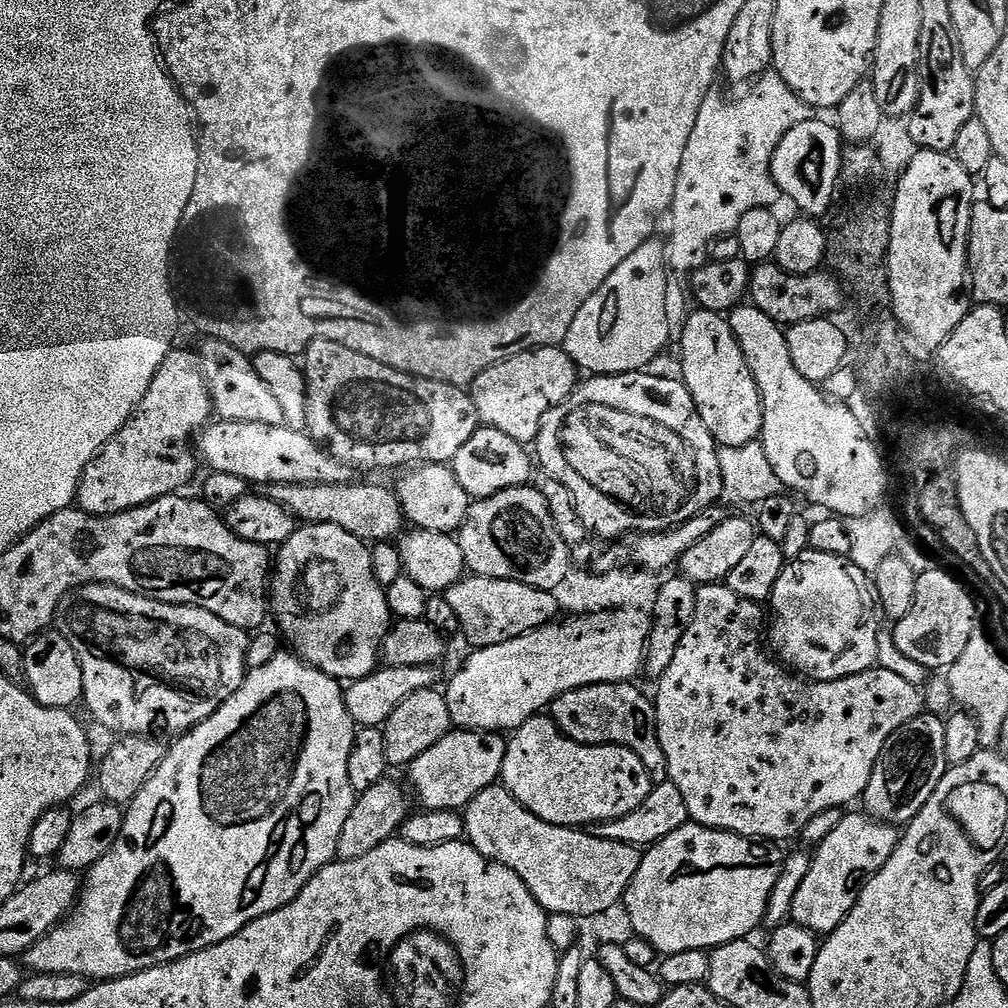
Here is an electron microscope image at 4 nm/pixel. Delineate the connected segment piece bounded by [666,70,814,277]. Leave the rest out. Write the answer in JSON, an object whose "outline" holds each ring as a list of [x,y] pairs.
{"outline":[[[769,70],[759,77],[751,85],[750,90],[741,100],[727,100],[719,87],[713,86],[708,91],[706,98],[702,102],[702,106],[698,110],[698,122],[694,122],[694,130],[690,130],[690,142],[686,142],[686,150],[682,153],[682,166],[678,170],[678,186],[674,186],[674,198],[672,199],[672,207],[670,209],[670,221],[672,220],[672,233],[666,239],[666,251],[668,253],[668,266],[673,273],[676,272],[680,276],[687,277],[689,274],[697,272],[698,269],[704,268],[710,262],[710,253],[713,251],[713,244],[723,239],[731,237],[736,231],[738,222],[742,222],[742,218],[755,208],[775,209],[776,203],[782,200],[780,187],[776,184],[776,179],[772,177],[772,159],[778,150],[778,146],[782,142],[782,138],[786,138],[786,134],[790,134],[790,130],[794,130],[794,126],[798,126],[798,122],[806,122],[813,119],[814,109],[806,102],[802,102],[802,98],[798,98],[798,94],[794,90],[790,90],[790,86],[786,86],[786,82],[774,70]]]}

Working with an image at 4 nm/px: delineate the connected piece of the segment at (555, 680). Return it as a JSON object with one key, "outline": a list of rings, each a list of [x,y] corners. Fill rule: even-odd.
{"outline":[[[609,608],[607,610],[588,610],[583,614],[568,614],[568,616],[563,620],[563,618],[557,619],[555,622],[551,624],[544,624],[541,628],[536,628],[532,632],[524,632],[518,638],[510,638],[510,642],[498,642],[498,646],[486,646],[485,648],[475,649],[471,654],[472,657],[469,658],[468,661],[465,662],[464,665],[461,666],[460,669],[457,670],[456,673],[452,676],[452,681],[449,682],[448,688],[446,687],[446,695],[448,697],[448,705],[450,706],[450,718],[452,719],[453,725],[457,729],[467,730],[469,732],[498,732],[501,734],[511,733],[513,730],[522,727],[526,721],[530,719],[531,716],[539,716],[541,713],[545,711],[551,704],[554,703],[562,694],[566,694],[570,690],[578,690],[582,686],[590,686],[591,684],[626,684],[632,681],[635,681],[639,677],[641,673],[644,671],[644,653],[648,650],[648,636],[652,632],[652,622],[653,617],[649,615],[647,611],[643,608]]]}

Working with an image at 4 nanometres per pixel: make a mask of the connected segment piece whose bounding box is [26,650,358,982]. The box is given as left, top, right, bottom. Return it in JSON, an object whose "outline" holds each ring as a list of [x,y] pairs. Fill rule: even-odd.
{"outline":[[[281,650],[266,666],[251,669],[245,675],[242,686],[222,705],[217,712],[210,714],[200,724],[179,737],[173,748],[164,753],[164,760],[156,772],[145,782],[142,790],[127,805],[124,825],[118,842],[93,868],[88,869],[82,880],[80,899],[77,900],[72,915],[67,916],[57,928],[51,928],[42,939],[26,953],[26,964],[33,973],[78,974],[90,982],[107,982],[119,976],[133,976],[135,972],[145,972],[160,964],[170,964],[181,960],[191,952],[201,952],[218,942],[226,942],[238,930],[260,916],[284,908],[327,864],[337,859],[338,838],[342,838],[342,826],[350,818],[350,810],[356,805],[357,793],[353,792],[348,777],[350,750],[358,726],[350,718],[344,701],[344,688],[341,681],[326,675],[313,664],[307,664],[291,650]]]}

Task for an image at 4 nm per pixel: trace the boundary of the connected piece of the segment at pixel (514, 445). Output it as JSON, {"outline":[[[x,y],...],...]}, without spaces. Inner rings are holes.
{"outline":[[[483,426],[450,460],[452,473],[473,501],[485,500],[502,490],[525,487],[531,481],[528,479],[532,476],[532,464],[534,468],[533,457],[525,445],[510,438],[510,434],[502,434],[502,430]]]}

